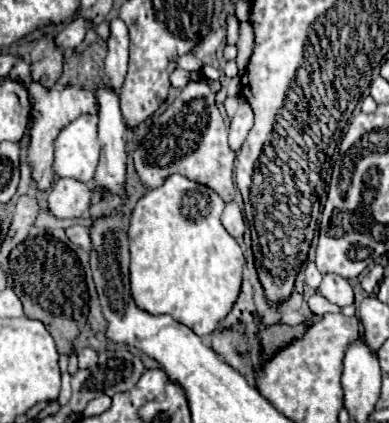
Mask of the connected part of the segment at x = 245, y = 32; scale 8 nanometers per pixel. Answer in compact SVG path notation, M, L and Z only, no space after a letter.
M240 22L240 38L236 42L236 48L238 48L236 64L238 64L238 70L242 72L244 66L248 64L252 48L254 48L254 32L252 32L252 26L248 22Z

